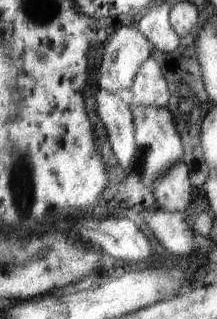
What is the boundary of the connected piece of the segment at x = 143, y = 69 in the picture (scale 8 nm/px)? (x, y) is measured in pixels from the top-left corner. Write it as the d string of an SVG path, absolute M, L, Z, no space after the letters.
M148 58L138 69L130 88L135 105L165 107L169 93L165 76L156 60Z

